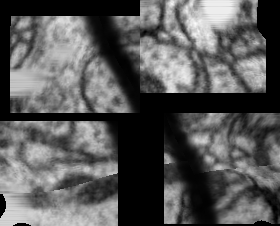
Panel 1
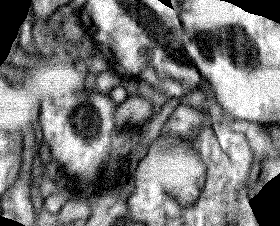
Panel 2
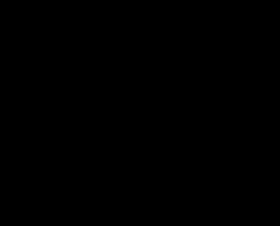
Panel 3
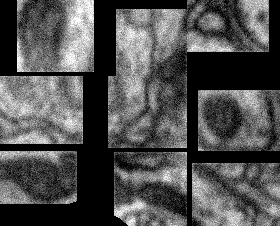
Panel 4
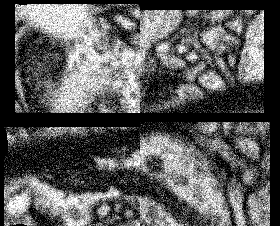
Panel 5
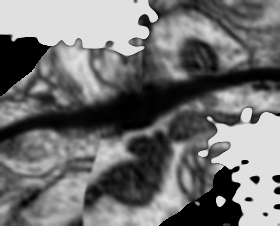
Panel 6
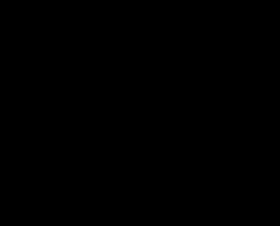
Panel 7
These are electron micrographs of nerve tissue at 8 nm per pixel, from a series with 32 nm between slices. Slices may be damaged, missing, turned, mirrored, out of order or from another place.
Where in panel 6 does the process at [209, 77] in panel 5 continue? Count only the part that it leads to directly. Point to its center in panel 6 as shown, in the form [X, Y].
[168, 1]

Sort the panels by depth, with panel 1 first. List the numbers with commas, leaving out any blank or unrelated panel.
1, 2, 6, 4, 5

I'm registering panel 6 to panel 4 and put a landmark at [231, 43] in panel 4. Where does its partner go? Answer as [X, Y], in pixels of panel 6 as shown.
[203, 15]

